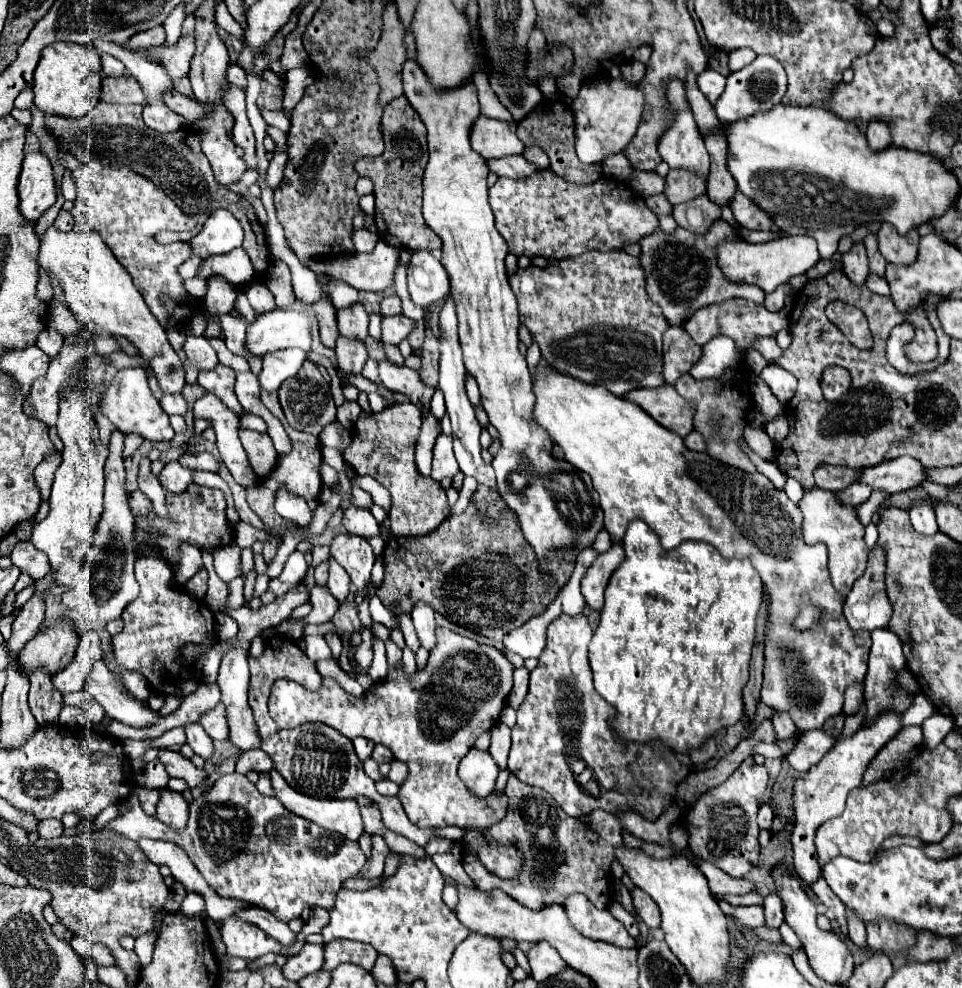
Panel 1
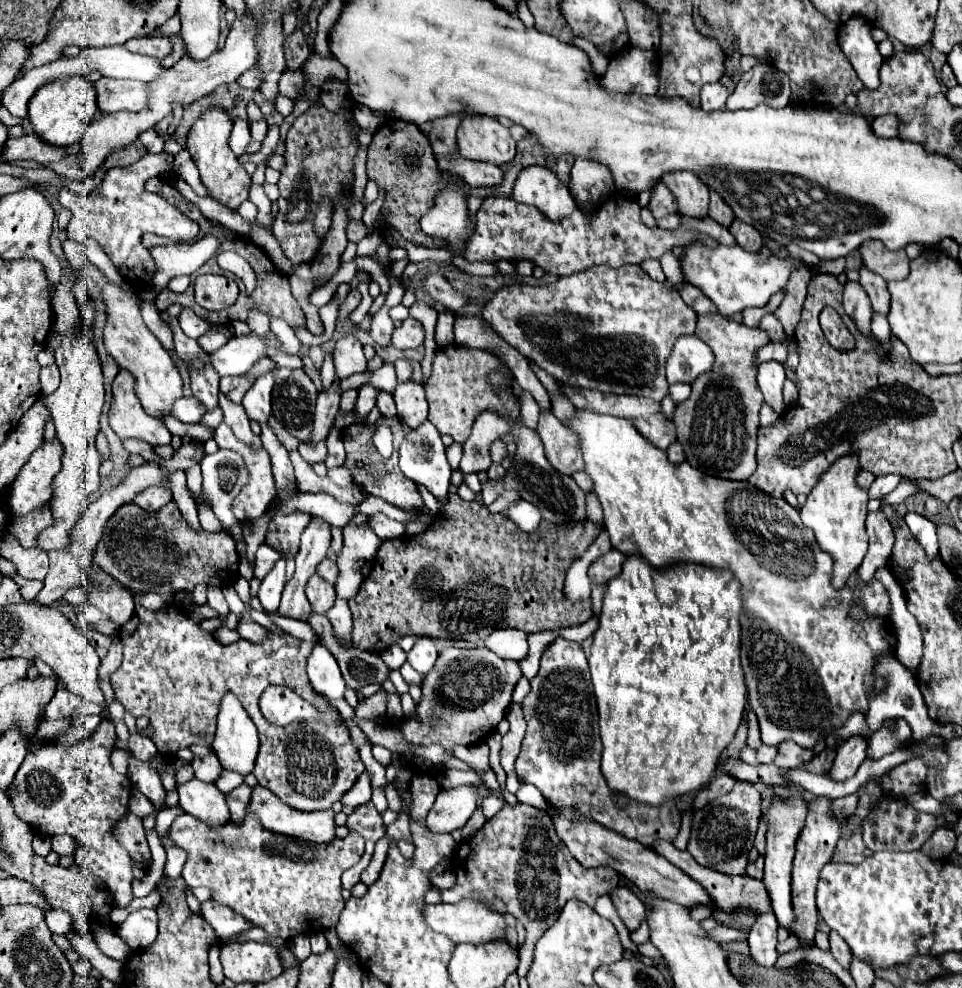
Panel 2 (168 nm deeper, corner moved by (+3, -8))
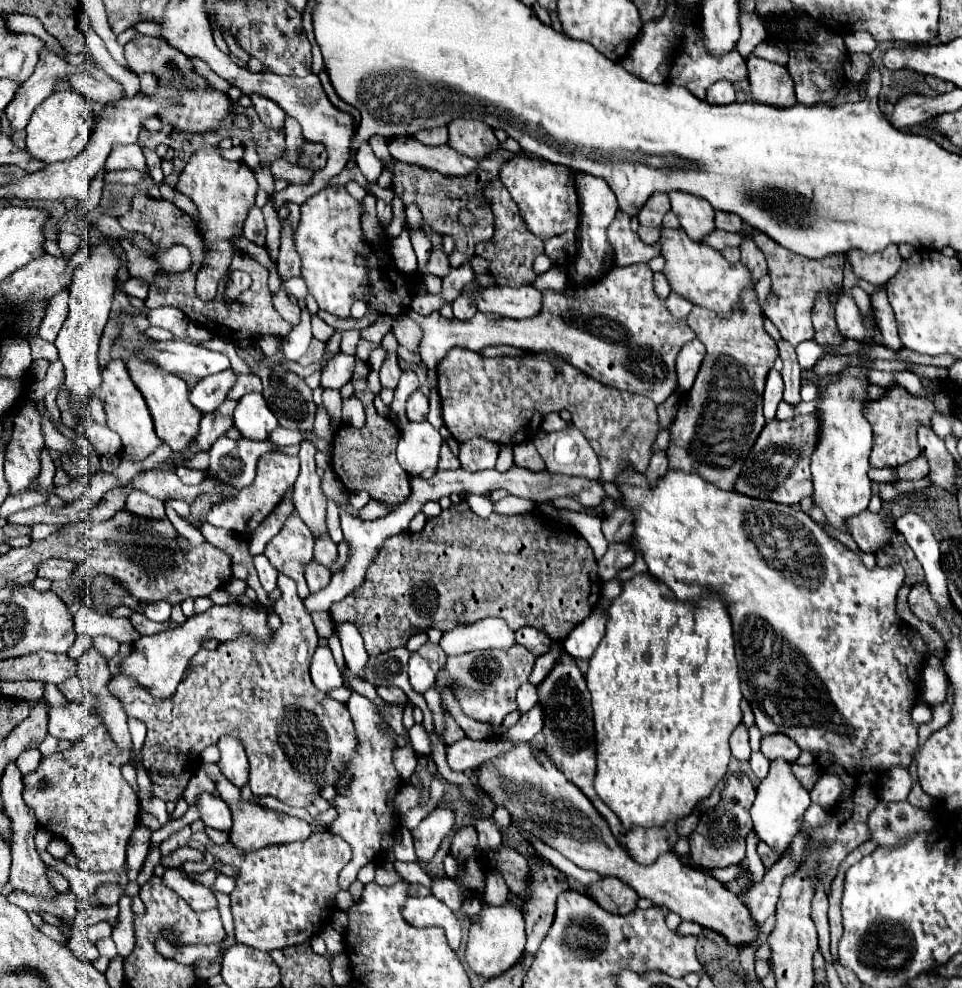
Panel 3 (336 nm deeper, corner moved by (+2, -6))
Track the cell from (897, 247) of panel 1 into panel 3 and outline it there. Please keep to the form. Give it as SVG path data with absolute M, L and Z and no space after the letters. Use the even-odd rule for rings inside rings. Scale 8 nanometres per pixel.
M889 245L889 249L881 253L871 253L867 255L861 249L853 249L847 253L849 263L859 279L865 279L873 285L885 285L889 277L893 277L901 269L901 255L897 251L897 245Z

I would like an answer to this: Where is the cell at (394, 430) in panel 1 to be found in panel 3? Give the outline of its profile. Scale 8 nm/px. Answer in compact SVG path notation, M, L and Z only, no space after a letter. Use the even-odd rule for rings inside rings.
M357 359L357 367L353 373L353 387L355 395L363 401L365 413L367 413L367 423L363 429L351 427L351 425L341 425L337 435L335 435L335 451L333 451L333 471L341 479L341 483L349 491L367 491L371 499L375 501L385 501L385 503L403 503L409 497L409 475L401 469L395 457L395 447L401 437L399 427L395 421L389 417L379 417L375 407L373 407L373 393L367 389L367 373L369 365L361 359Z

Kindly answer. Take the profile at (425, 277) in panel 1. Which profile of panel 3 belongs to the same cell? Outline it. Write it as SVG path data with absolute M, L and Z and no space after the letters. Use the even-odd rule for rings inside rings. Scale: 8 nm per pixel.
M477 281L469 283L461 291L471 297L481 313L497 313L511 319L531 317L541 309L541 291L531 285L523 287L481 287Z

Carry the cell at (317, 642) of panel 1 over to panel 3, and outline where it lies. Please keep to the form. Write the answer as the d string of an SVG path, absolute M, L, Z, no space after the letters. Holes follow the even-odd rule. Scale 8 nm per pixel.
M317 647L311 659L311 679L313 679L313 685L323 693L339 689L343 685L343 677L339 673L339 667L335 665L335 659L329 647Z

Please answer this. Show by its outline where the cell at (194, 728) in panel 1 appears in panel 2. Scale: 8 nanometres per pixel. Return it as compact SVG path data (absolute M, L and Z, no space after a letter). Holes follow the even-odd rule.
M214 753L208 757L194 757L192 767L194 767L194 777L204 781L204 783L216 783L216 779L222 773L220 761L216 759Z

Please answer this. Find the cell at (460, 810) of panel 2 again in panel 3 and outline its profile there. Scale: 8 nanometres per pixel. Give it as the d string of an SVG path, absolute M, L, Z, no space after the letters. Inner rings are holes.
M437 805L413 831L415 851L419 861L431 861L435 851L439 849L441 841L453 831L455 827L455 811L447 809L445 805Z

